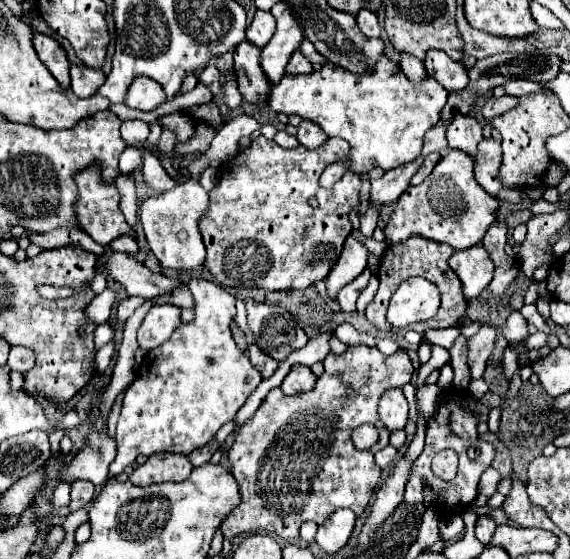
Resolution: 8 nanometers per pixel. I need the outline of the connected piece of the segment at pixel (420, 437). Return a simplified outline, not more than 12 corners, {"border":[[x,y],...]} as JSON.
{"border":[[418,414],[416,435],[406,450],[414,462],[425,446],[427,422]]}

